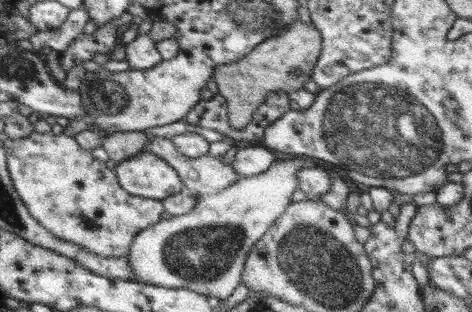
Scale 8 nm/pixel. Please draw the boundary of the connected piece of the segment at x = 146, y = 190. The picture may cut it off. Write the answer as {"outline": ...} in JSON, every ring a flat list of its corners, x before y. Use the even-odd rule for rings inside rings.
{"outline":[[148,149,119,163,116,171,128,193,151,198,154,204,186,192,186,184,177,168]]}

